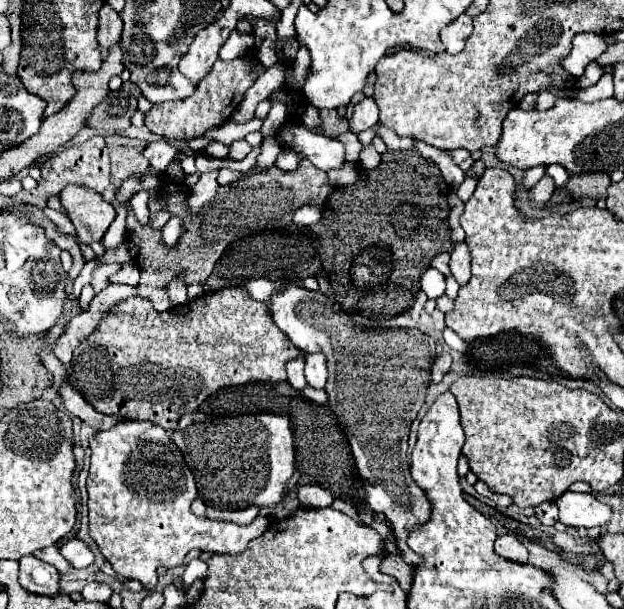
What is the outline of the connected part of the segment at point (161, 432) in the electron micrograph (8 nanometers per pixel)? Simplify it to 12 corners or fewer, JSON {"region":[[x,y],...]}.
{"region":[[121,420],[89,448],[89,536],[149,592],[193,548],[269,526],[195,518],[169,432]]}

